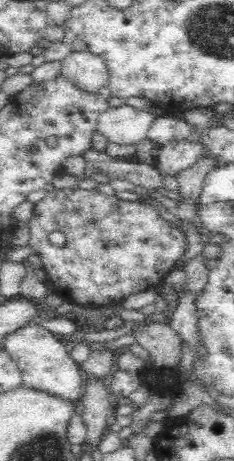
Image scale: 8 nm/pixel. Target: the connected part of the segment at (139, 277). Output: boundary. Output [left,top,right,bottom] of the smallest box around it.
[27,187,187,307]

